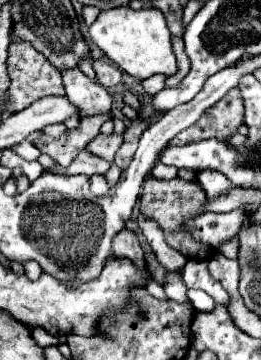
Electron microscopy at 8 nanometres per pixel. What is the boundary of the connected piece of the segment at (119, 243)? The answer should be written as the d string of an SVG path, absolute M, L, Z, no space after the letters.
M123 229L121 235L117 235L113 239L113 255L117 259L129 259L133 261L133 265L137 265L137 269L145 269L145 255L143 255L143 249L139 245L139 239L133 231L129 229Z

